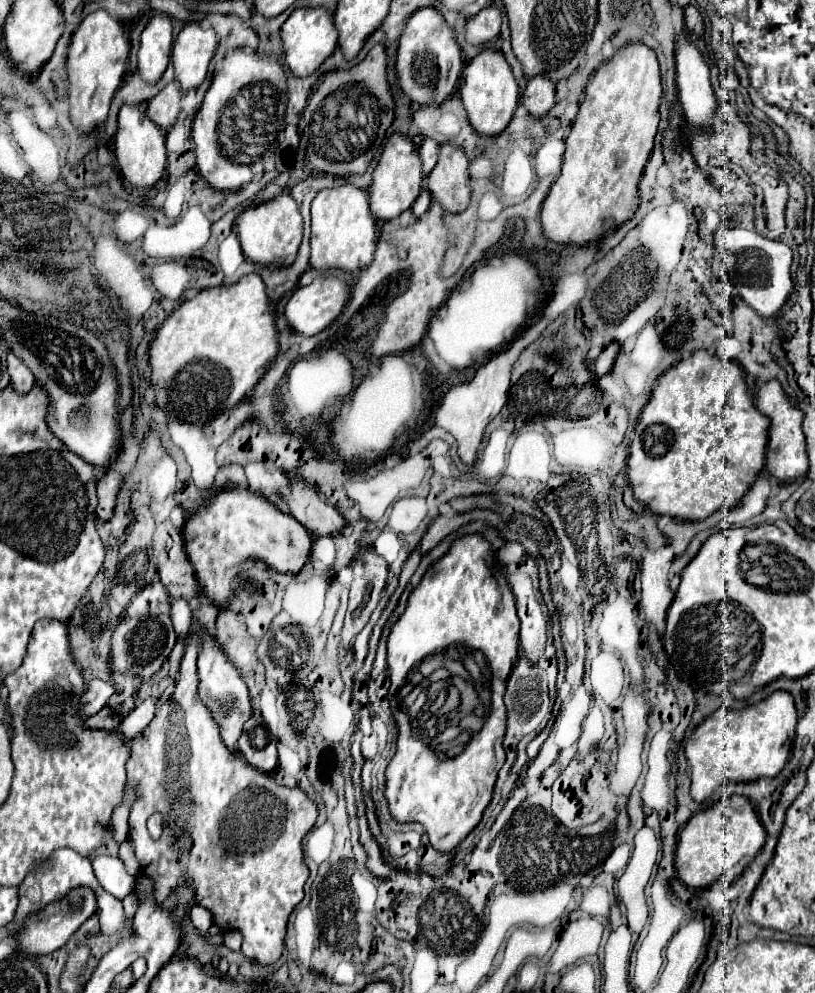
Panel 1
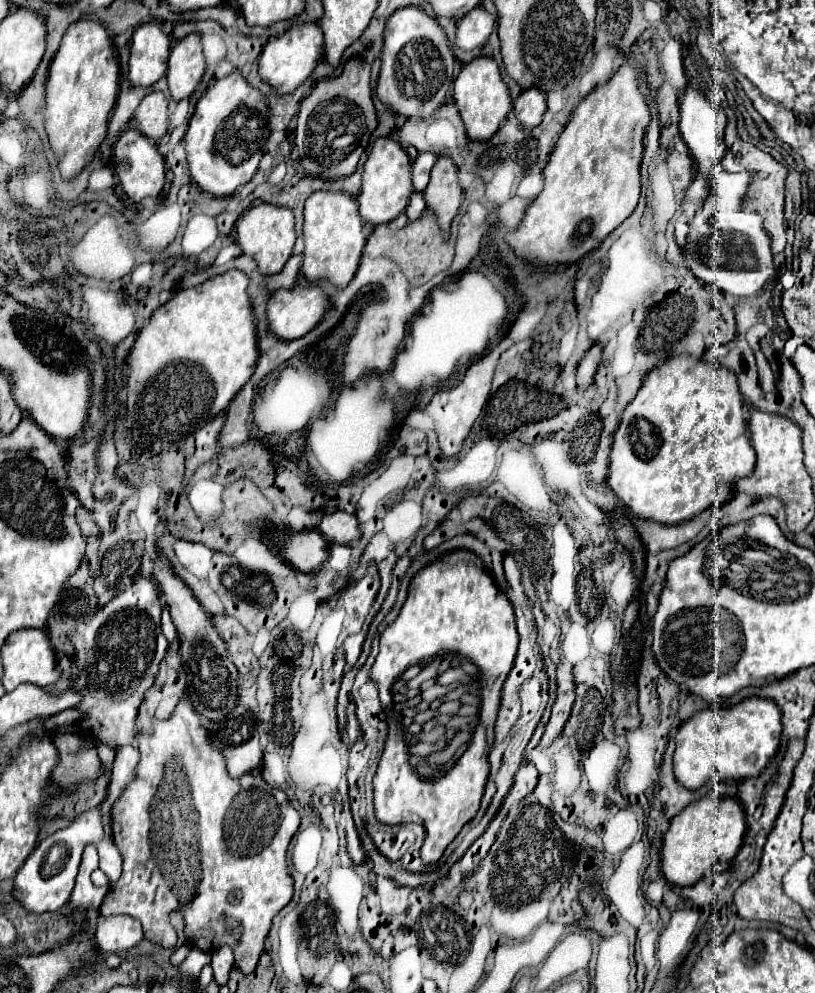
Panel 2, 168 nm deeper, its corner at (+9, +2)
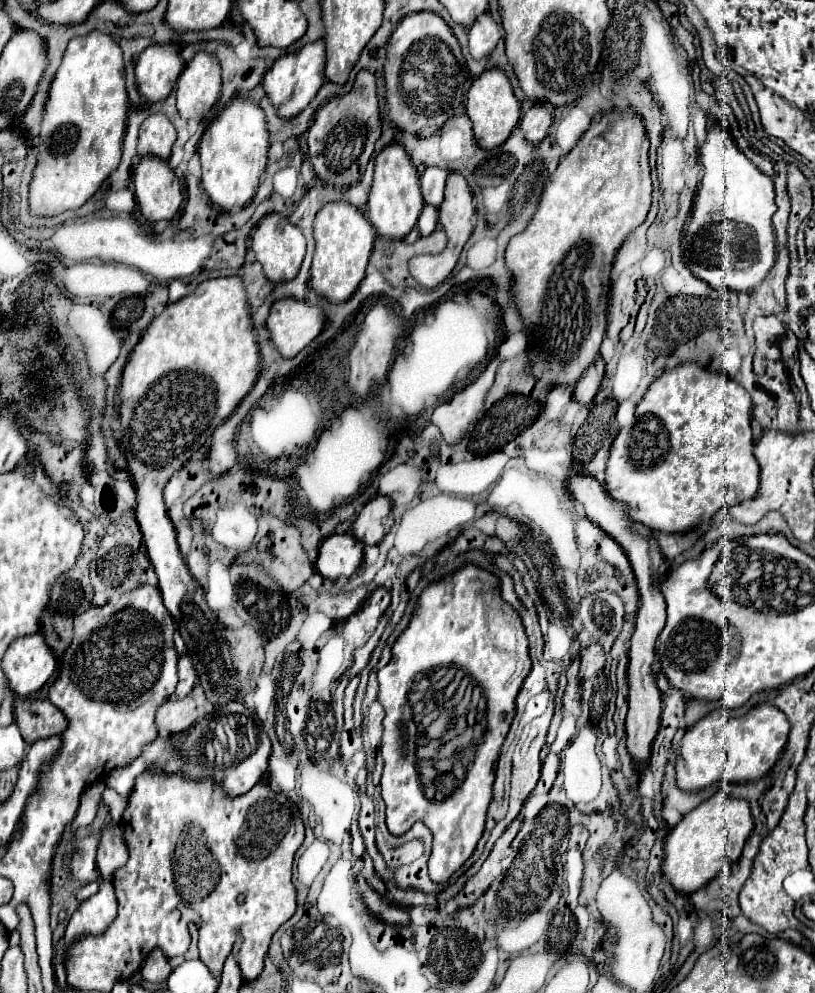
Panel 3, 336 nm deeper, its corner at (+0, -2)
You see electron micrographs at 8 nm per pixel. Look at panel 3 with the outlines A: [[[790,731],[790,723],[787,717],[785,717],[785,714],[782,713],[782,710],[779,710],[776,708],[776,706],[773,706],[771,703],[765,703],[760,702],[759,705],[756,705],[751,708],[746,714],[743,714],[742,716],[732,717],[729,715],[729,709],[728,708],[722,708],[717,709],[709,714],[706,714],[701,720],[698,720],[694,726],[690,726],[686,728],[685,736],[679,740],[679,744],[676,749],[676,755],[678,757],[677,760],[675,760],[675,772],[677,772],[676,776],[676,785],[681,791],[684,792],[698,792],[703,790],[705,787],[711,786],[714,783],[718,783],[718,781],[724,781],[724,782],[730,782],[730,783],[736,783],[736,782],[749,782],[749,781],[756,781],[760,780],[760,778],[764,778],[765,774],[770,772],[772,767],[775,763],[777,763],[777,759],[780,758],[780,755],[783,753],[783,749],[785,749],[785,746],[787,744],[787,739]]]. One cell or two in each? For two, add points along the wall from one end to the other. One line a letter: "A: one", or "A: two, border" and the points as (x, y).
A: one

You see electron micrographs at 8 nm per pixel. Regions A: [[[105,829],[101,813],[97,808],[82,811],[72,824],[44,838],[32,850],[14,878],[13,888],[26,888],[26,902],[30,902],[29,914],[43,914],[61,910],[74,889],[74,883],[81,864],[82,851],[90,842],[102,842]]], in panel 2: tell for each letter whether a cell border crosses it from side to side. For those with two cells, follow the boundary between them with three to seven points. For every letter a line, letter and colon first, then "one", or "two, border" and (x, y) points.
A: one

